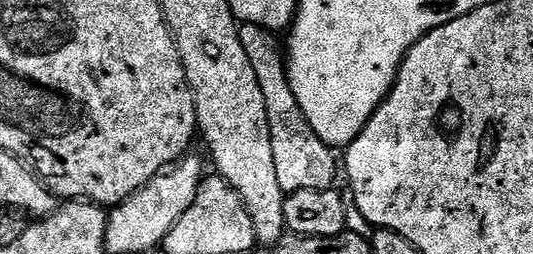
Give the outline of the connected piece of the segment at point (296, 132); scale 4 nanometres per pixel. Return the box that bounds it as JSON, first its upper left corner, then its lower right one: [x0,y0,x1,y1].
[238,25,340,194]

